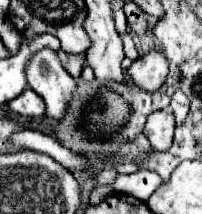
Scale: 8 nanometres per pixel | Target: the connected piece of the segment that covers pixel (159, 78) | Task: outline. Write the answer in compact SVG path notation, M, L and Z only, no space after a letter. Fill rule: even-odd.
M151 50L145 56L137 58L127 72L131 74L133 82L139 88L143 88L147 92L153 92L165 82L167 74L169 74L169 62L167 62L163 52Z

